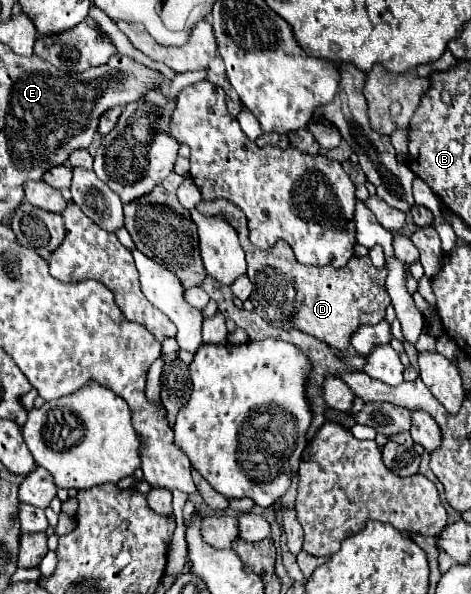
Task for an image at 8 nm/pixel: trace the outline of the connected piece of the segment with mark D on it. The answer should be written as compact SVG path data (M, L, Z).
M201 201L197 211L203 215L221 215L225 217L239 233L239 241L243 251L247 253L247 277L253 283L251 301L269 325L281 329L299 329L307 335L325 341L329 347L337 351L349 349L349 335L357 331L357 327L367 323L379 323L385 317L385 309L391 303L389 293L385 291L385 265L375 269L369 257L353 257L345 267L301 267L295 259L293 249L287 241L277 241L269 249L259 249L249 243L249 229L243 211L225 201Z

